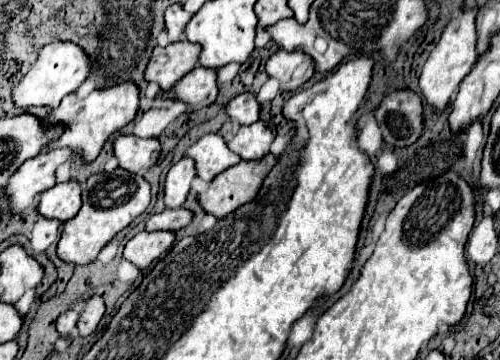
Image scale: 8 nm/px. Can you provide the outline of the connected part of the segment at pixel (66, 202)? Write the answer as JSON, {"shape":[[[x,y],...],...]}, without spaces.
{"shape":[[[75,180],[55,184],[53,188],[45,190],[37,202],[39,216],[59,222],[71,220],[79,208],[81,208],[81,188],[79,182]]]}

